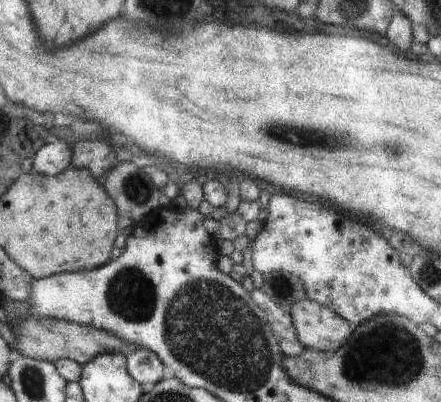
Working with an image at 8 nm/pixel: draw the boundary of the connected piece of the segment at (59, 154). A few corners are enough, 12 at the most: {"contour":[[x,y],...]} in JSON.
{"contour":[[64,141],[47,142],[35,153],[38,174],[56,176],[72,163]]}

